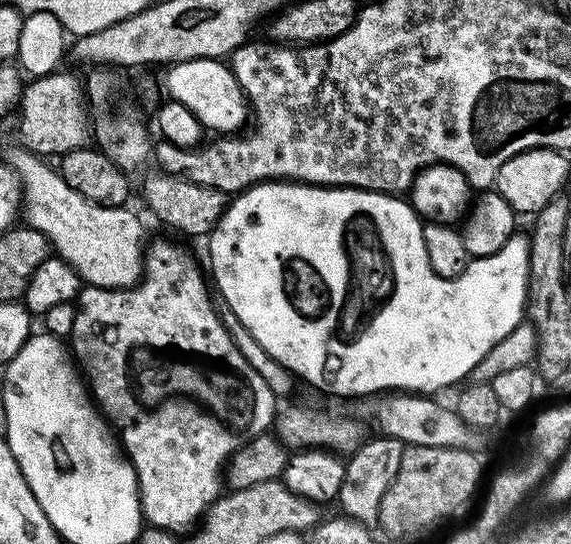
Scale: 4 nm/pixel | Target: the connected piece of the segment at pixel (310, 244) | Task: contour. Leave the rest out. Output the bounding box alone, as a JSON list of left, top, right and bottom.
[209,181,530,396]

